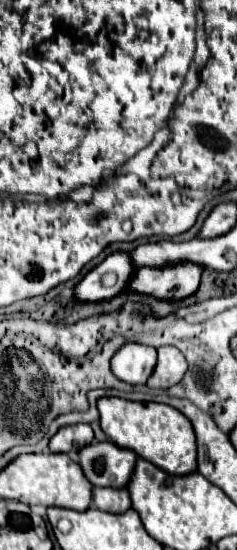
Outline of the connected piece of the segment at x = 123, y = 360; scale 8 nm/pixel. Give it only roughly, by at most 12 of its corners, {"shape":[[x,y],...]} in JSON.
{"shape":[[126,342],[110,370],[128,384],[146,384],[156,348]]}

